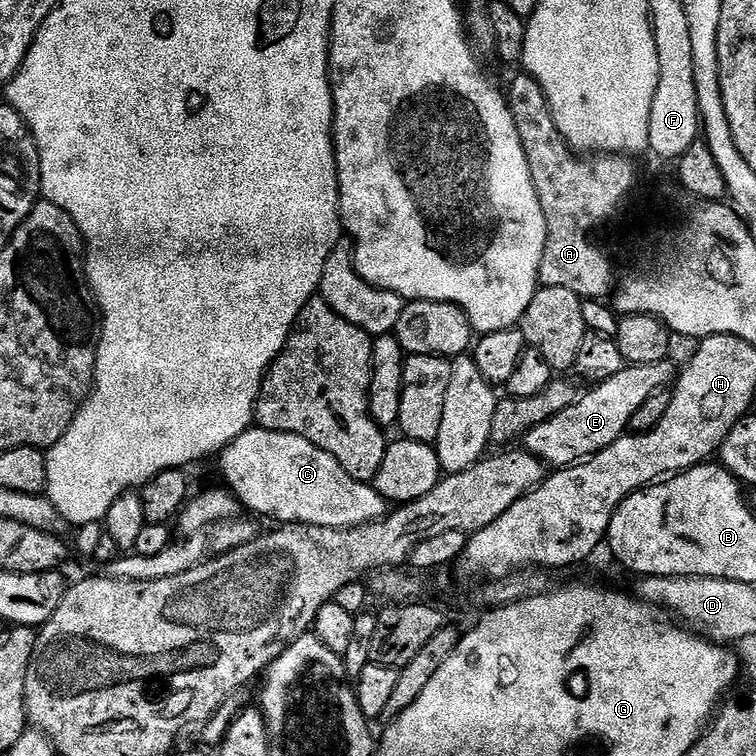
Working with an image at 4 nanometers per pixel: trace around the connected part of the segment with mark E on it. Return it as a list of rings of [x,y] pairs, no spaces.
[[[667,359],[650,362],[650,366],[627,365],[621,372],[614,374],[614,378],[606,378],[606,382],[589,387],[588,393],[585,396],[583,393],[576,404],[570,406],[570,410],[562,410],[562,414],[554,414],[550,422],[534,426],[534,430],[524,436],[523,447],[545,466],[556,470],[570,468],[587,460],[589,456],[597,456],[628,432],[630,418],[634,418],[650,394],[667,389],[677,379],[678,368],[672,363],[671,359]]]

